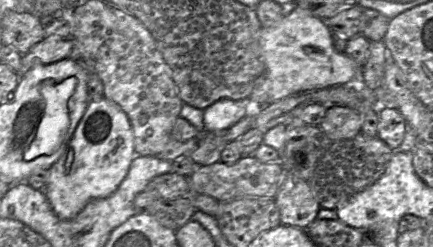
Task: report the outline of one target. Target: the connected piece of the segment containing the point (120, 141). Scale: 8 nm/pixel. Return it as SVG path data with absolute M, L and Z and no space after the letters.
M89 101L62 156L49 168L44 193L55 214L71 220L94 199L113 194L134 159L134 135L126 113L113 101Z

